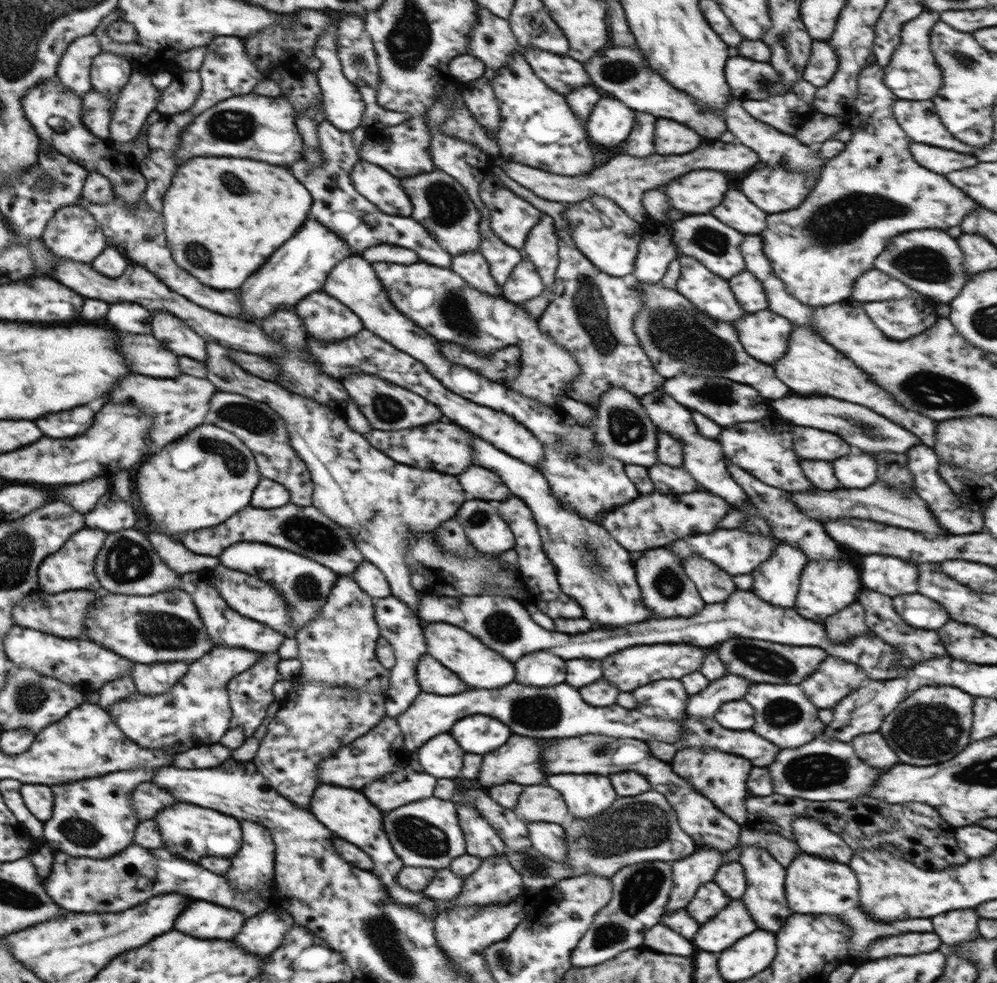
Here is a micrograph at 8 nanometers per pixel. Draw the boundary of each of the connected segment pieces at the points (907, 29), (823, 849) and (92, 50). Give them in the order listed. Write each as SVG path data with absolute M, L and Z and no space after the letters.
M925 10L902 26L899 45L894 49L890 62L883 67L885 85L902 100L931 100L944 83L941 68L932 56L930 36L932 28L941 20L940 13Z
M800 818L794 820L793 828L793 839L802 853L846 865L853 858L852 850L842 842L841 837L821 822Z
M94 33L79 36L65 51L61 64L54 76L61 85L82 98L91 91L92 60L101 53L101 48Z

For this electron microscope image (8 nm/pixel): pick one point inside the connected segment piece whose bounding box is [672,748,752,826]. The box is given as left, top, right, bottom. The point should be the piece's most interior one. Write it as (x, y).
(721, 778)

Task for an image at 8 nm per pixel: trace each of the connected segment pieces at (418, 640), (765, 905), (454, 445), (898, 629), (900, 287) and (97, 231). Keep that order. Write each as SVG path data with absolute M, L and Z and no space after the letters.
M394 595L383 599L375 599L374 618L378 623L380 636L391 644L396 657L395 665L389 669L391 674L390 688L384 694L384 697L385 714L397 718L413 705L414 700L421 693L421 688L415 674L420 657L427 654L423 629L417 616L410 610L410 607Z
M756 846L744 848L740 852L738 863L742 865L743 871L746 872L747 881L746 890L740 900L744 900L748 912L752 914L758 928L768 930L768 932L778 932L782 928L784 920L790 916L790 910L786 906L786 898L784 898L785 868L770 856L768 850L756 848Z
M436 422L436 424L428 424L428 428L410 428L410 430L398 430L398 432L370 430L370 434L363 436L366 440L370 440L374 448L380 452L386 452L386 456L390 456L400 464L410 464L416 468L428 468L428 470L452 475L464 472L473 464L470 440L474 437L470 437L470 432L466 434L462 428L454 426L454 422L452 424Z
M862 587L857 594L856 601L864 607L866 626L874 632L874 635L882 638L884 642L896 646L896 649L899 649L903 655L911 658L914 664L947 655L947 651L942 646L942 641L938 640L938 634L936 632L916 630L916 628L912 628L909 624L904 624L902 618L892 608L892 598Z
M870 269L863 272L853 282L851 297L862 303L878 302L883 300L896 300L914 295L922 295L903 282L888 276L878 269Z
M78 203L59 208L46 223L41 239L50 250L54 250L55 256L80 262L92 262L107 246L110 246L109 239L103 233L99 222Z

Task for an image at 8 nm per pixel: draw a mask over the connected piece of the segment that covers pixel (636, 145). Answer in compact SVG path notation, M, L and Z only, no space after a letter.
M638 112L635 118L632 132L628 135L627 140L618 148L618 154L630 155L636 158L646 158L654 154L654 126L657 118L651 114Z

